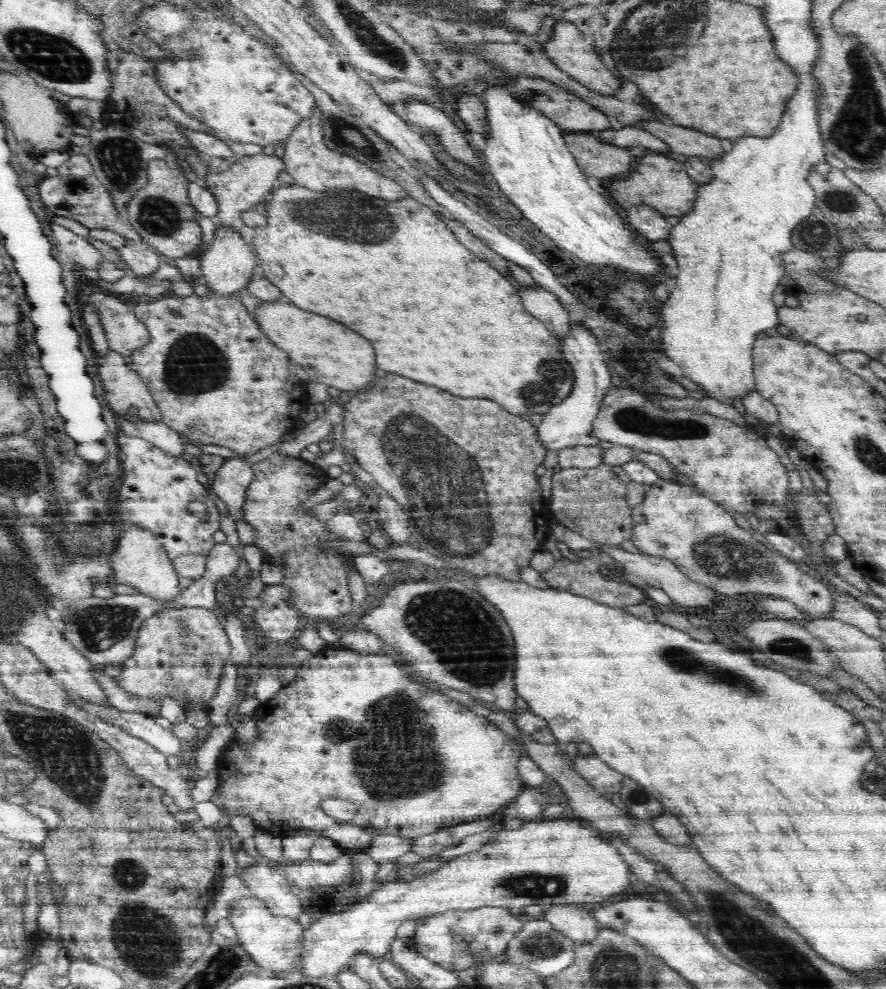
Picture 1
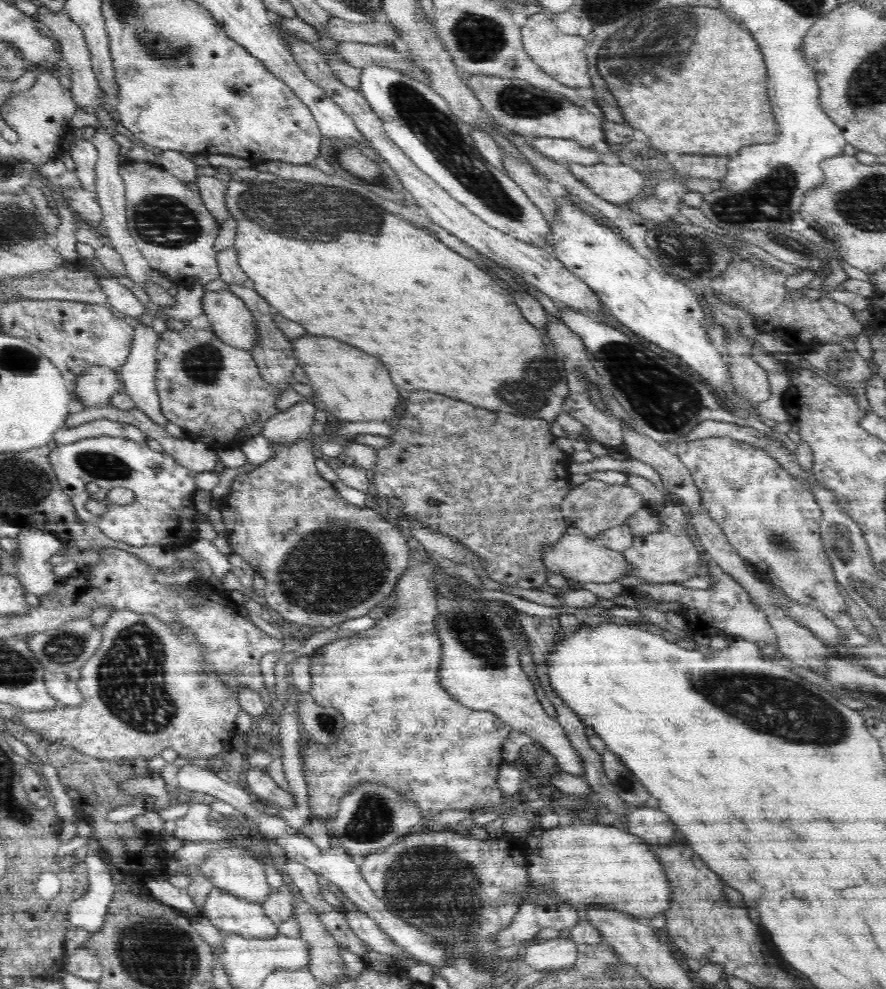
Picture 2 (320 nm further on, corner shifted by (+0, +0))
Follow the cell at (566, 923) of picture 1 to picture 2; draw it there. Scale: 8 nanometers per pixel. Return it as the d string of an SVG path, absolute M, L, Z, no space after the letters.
M569 937L545 939L527 946L521 952L527 970L564 968L576 962L577 944Z

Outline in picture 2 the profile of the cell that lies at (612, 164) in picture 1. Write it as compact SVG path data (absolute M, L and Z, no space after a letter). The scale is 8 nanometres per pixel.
M568 162L569 170L578 181L584 183L596 196L616 204L628 203L640 195L644 185L642 174L628 162L620 165L596 163L584 165Z

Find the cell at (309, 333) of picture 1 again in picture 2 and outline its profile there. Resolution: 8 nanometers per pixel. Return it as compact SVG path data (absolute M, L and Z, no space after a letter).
M306 336L291 342L296 362L308 375L314 396L324 404L324 411L345 422L384 422L396 418L400 396L388 370L376 358L334 338Z

